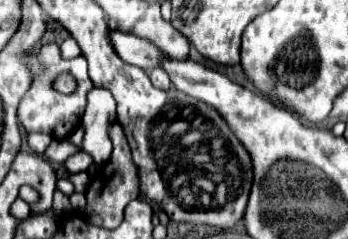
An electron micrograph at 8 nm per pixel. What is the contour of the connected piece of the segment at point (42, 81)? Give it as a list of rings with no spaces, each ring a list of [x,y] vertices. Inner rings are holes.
[[[55,43],[44,45],[41,48],[38,59],[39,63],[43,65],[43,71],[39,73],[39,77],[33,81],[31,89],[21,99],[21,113],[17,111],[17,117],[27,133],[29,131],[43,131],[43,133],[49,133],[55,141],[69,139],[71,133],[79,127],[79,121],[81,121],[85,105],[87,105],[87,93],[93,89],[93,83],[87,73],[87,59],[81,55],[71,61],[62,61],[62,59],[58,61],[56,58],[60,56],[59,52],[58,45]],[[63,71],[69,71],[77,79],[77,91],[71,95],[61,95],[51,89],[51,81]]]

